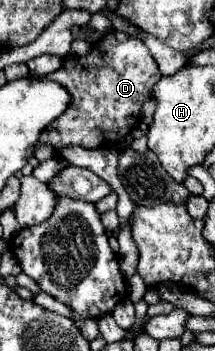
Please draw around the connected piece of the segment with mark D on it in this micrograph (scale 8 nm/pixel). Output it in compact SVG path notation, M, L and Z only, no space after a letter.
M112 29L92 45L88 55L70 55L64 59L64 65L58 71L44 75L44 79L52 79L68 87L68 91L72 91L72 103L48 127L48 131L44 131L40 141L50 143L56 149L66 145L96 149L102 147L102 143L122 141L140 121L142 103L152 97L152 87L160 81L160 77L160 69L148 47L140 39Z

